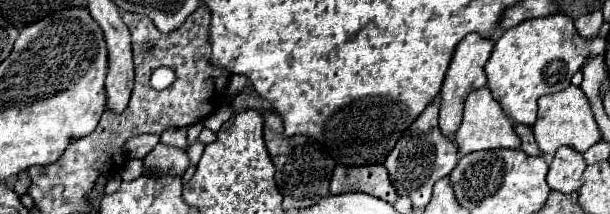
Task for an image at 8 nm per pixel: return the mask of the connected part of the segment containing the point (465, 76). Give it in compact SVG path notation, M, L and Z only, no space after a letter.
M471 33L455 47L451 65L447 69L447 75L445 75L445 81L443 81L443 87L441 87L441 99L443 101L441 101L441 115L439 115L439 125L443 127L445 135L451 137L451 139L455 135L455 129L459 127L459 121L461 121L461 115L463 115L463 101L465 101L467 93L487 85L487 77L485 77L483 69L485 69L485 63L489 61L493 45L495 45L493 39L481 37L479 33Z

